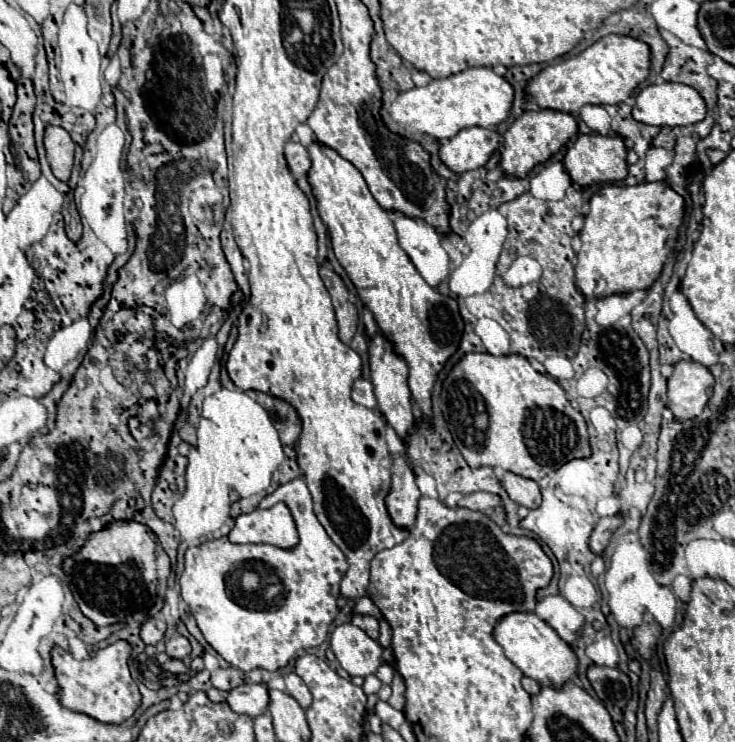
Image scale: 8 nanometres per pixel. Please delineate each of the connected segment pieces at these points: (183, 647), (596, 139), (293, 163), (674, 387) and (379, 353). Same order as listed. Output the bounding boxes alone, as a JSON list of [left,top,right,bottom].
[[167,634,191,658],[565,134,627,186],[285,142,311,178],[667,360,713,422],[369,334,415,440]]

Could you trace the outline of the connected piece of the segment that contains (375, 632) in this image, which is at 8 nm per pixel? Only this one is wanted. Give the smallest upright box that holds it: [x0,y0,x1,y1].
[351,614,379,640]

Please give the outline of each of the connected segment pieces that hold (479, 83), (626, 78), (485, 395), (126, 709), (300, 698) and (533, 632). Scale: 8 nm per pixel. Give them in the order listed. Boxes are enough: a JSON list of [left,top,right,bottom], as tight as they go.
[[380,68,513,141],[527,34,651,116],[441,354,591,482],[53,640,141,724],[285,674,311,708],[495,612,579,688]]

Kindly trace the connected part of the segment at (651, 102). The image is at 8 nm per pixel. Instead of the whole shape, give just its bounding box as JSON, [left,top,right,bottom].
[633,82,705,126]

